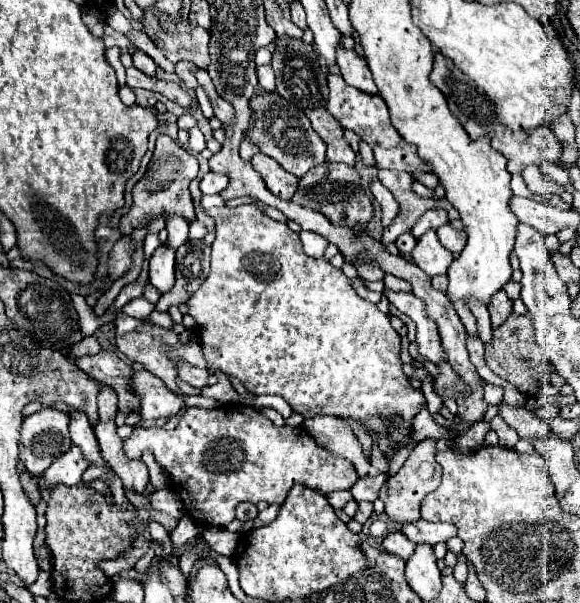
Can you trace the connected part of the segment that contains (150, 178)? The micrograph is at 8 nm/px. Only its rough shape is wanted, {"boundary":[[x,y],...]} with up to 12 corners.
{"boundary":[[159,135],[147,173],[121,219],[131,235],[145,219],[193,221],[189,183],[199,165]]}

